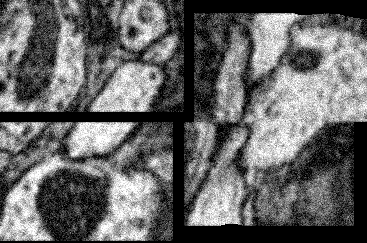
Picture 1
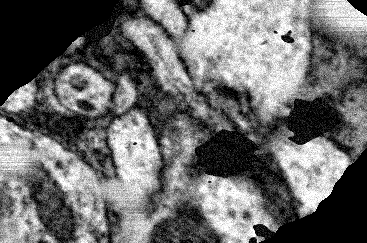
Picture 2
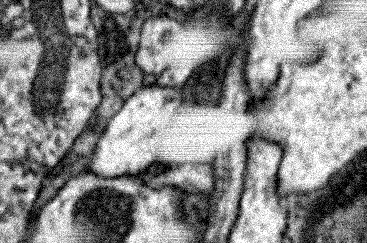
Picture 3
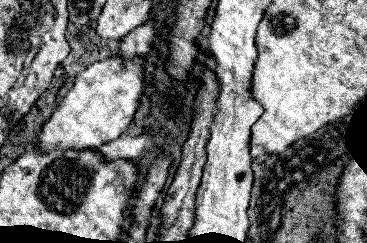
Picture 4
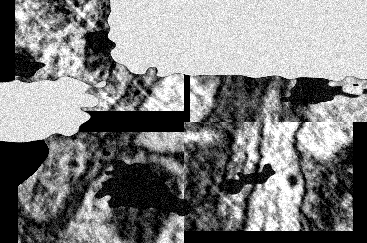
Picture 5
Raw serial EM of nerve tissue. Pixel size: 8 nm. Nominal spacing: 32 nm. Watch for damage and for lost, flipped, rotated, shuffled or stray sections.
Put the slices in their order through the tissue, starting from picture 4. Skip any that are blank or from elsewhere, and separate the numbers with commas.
4, 5, 3, 1, 2

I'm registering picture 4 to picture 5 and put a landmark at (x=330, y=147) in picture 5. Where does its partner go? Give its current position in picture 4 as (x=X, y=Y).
(x=286, y=141)

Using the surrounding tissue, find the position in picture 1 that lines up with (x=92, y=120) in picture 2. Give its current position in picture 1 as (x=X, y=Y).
(x=125, y=45)

